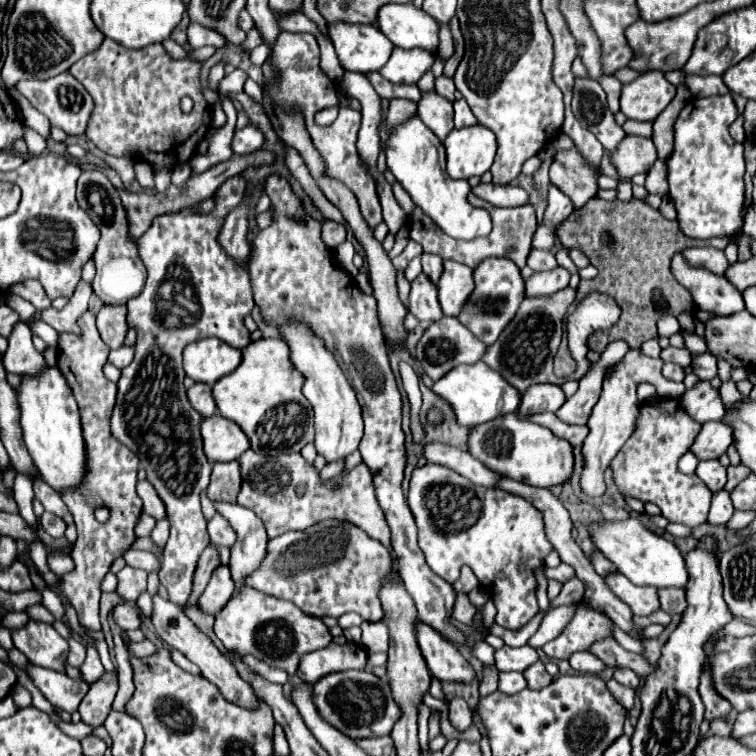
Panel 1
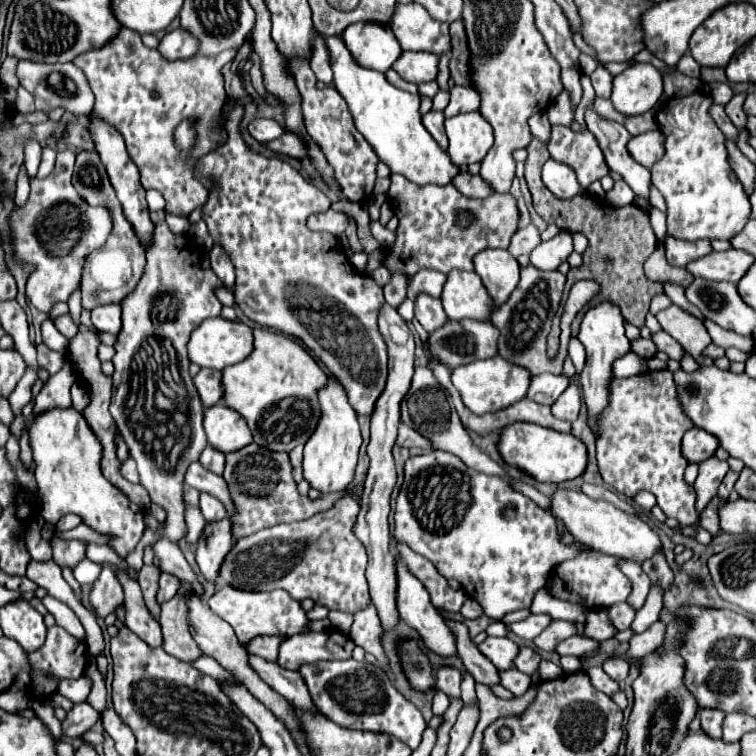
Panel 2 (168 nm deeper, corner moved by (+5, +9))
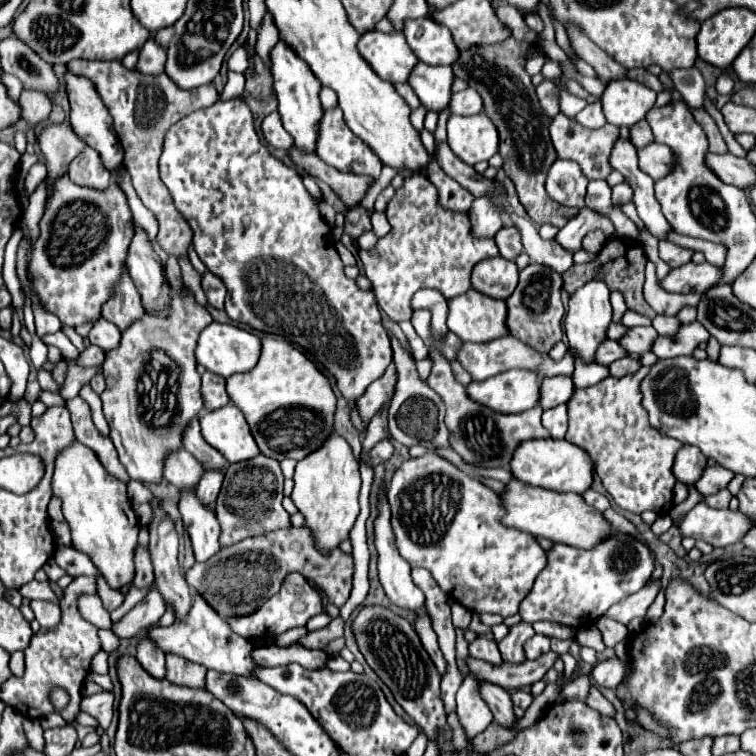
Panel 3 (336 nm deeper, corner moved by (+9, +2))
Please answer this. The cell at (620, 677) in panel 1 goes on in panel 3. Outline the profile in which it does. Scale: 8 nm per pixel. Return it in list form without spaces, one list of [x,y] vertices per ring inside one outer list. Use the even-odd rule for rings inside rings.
[[[617,656],[607,658],[593,668],[593,680],[597,686],[603,686],[603,688],[617,688],[619,682],[623,680],[623,674],[625,674],[625,666],[623,666],[623,660]]]

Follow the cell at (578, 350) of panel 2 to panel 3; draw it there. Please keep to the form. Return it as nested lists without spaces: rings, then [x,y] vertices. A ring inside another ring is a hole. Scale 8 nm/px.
[[[503,336],[503,338],[497,338],[493,342],[487,342],[487,344],[471,344],[471,342],[465,342],[463,348],[459,350],[459,362],[465,370],[469,370],[469,374],[473,376],[473,380],[487,380],[495,374],[501,374],[501,372],[507,372],[507,370],[513,370],[513,368],[519,368],[519,370],[533,370],[541,376],[557,376],[567,375],[572,376],[574,370],[574,359],[571,358],[571,354],[565,354],[559,361],[552,360],[548,354],[542,354],[536,350],[531,350],[525,342],[513,338],[513,336]]]

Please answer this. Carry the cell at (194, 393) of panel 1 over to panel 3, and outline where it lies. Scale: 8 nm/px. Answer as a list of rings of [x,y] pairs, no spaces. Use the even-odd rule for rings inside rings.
[[[205,372],[203,374],[203,400],[207,410],[217,410],[229,404],[229,394],[225,392],[225,378],[219,378],[217,374]]]

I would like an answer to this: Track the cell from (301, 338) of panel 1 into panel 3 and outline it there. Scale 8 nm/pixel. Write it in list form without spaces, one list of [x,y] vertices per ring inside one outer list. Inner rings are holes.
[[[333,432],[329,440],[307,458],[297,462],[293,474],[293,494],[291,500],[295,502],[297,510],[305,516],[305,524],[311,530],[315,548],[321,554],[329,554],[331,550],[339,548],[343,540],[349,538],[349,532],[359,516],[359,466],[355,456],[351,454],[351,446]]]

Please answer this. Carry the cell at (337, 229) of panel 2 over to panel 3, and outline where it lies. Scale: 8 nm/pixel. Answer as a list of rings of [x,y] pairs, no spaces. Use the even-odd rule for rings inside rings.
[[[357,206],[351,212],[347,212],[343,228],[345,228],[345,234],[349,234],[351,238],[359,238],[363,232],[371,230],[369,210],[365,210],[363,206]]]

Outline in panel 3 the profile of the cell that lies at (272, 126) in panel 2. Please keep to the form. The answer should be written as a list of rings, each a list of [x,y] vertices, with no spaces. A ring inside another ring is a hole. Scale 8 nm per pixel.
[[[277,112],[269,114],[269,116],[263,120],[261,128],[263,128],[263,136],[267,138],[267,142],[269,142],[271,146],[275,146],[275,148],[279,148],[279,150],[289,150],[289,148],[293,146],[291,134],[287,134],[287,130],[283,128],[281,118],[279,118]]]

